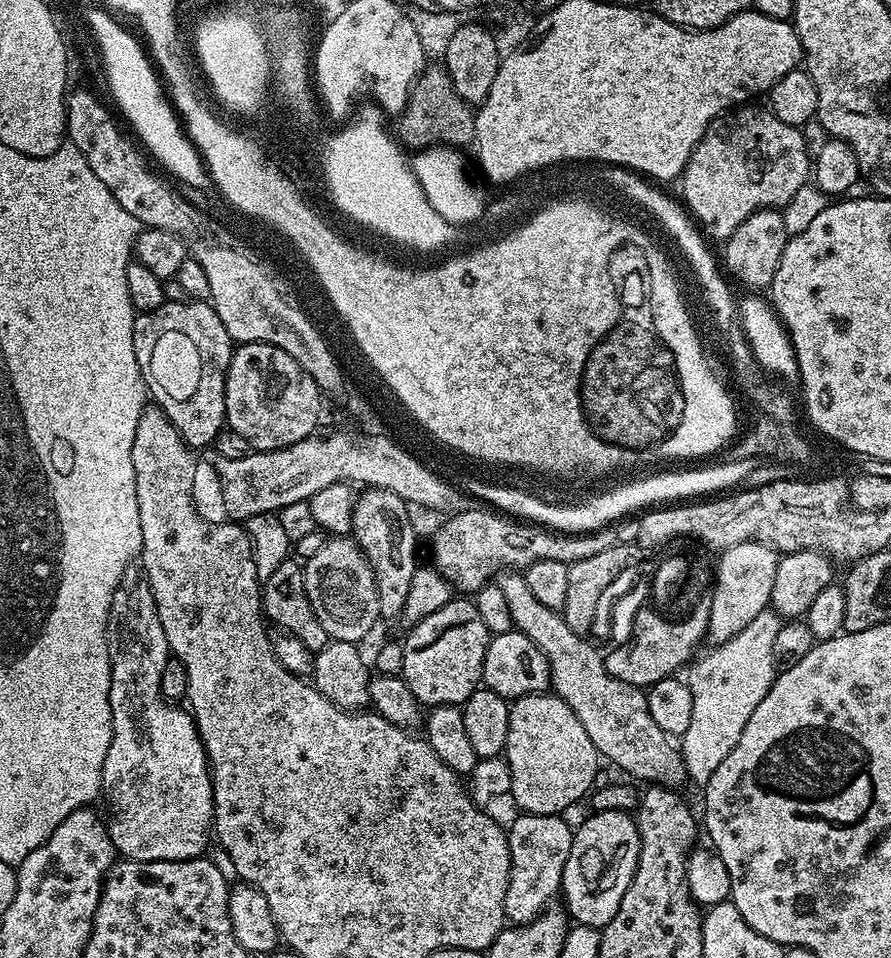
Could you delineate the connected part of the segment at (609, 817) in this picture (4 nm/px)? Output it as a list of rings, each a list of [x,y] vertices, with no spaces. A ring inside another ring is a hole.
[[[593,811],[590,816],[575,829],[560,892],[564,896],[563,907],[577,925],[603,930],[618,914],[622,894],[632,885],[640,857],[640,835],[635,819],[627,811]]]

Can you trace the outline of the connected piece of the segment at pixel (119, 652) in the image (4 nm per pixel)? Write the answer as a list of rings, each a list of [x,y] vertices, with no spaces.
[[[129,566],[112,596],[108,615],[108,653],[112,663],[112,741],[102,766],[102,796],[108,799],[106,827],[112,845],[123,859],[138,862],[195,860],[203,857],[208,839],[213,839],[216,819],[212,769],[191,711],[187,707],[179,708],[181,705],[165,697],[160,688],[170,653],[152,587],[146,573],[139,567]]]

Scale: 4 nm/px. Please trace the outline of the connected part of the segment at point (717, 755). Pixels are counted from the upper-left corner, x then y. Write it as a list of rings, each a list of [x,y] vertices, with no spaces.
[[[766,610],[758,614],[758,618],[753,618],[743,630],[738,630],[734,638],[715,645],[711,649],[713,652],[706,653],[704,657],[701,655],[691,665],[692,673],[686,676],[686,681],[693,695],[693,710],[690,726],[678,740],[680,756],[684,759],[691,783],[697,786],[708,783],[710,774],[722,766],[726,754],[738,746],[738,738],[742,738],[742,730],[746,730],[750,714],[758,710],[758,702],[766,698],[778,675],[774,641],[781,623],[780,616]]]

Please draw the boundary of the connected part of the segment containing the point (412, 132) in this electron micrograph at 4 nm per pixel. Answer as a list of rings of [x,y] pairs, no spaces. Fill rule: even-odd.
[[[428,66],[420,73],[408,96],[408,104],[398,120],[398,140],[408,150],[423,150],[433,146],[451,146],[460,150],[464,148],[463,144],[471,145],[476,138],[476,114],[473,105],[467,104],[458,94],[458,90],[454,90],[454,82],[450,82],[448,69],[443,66]]]

